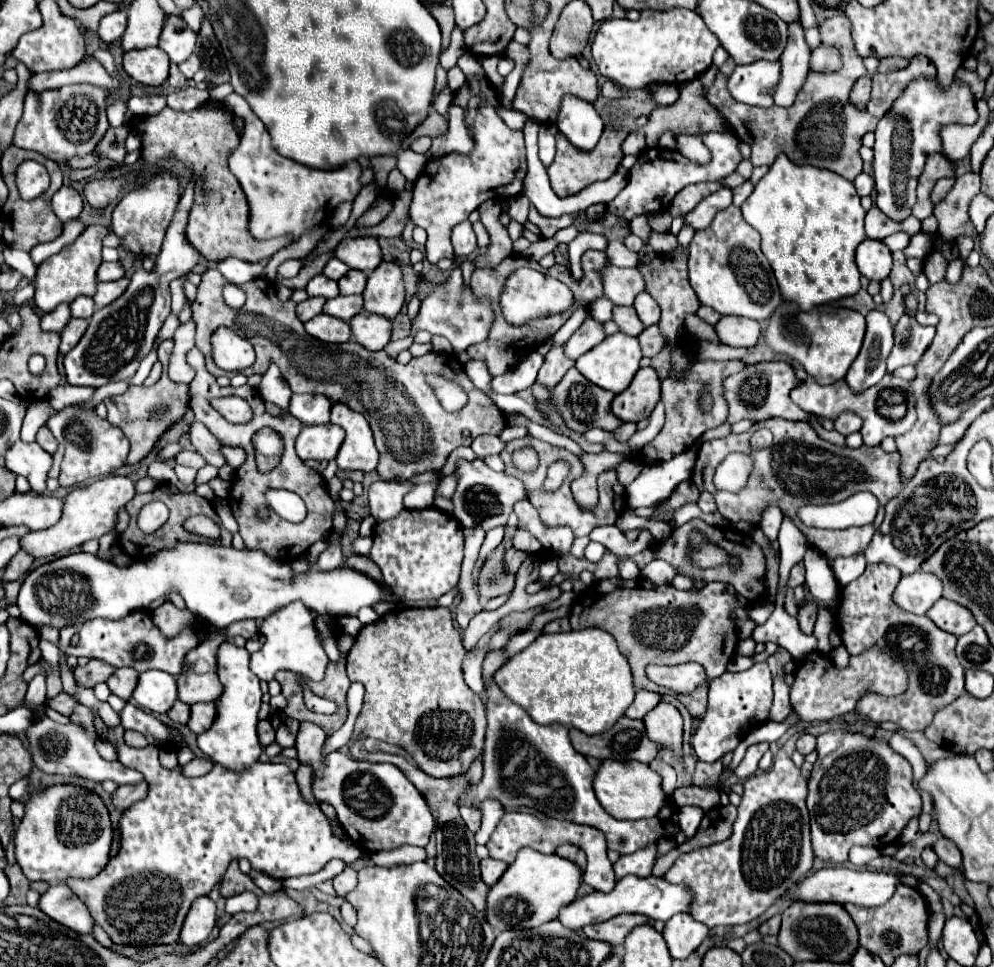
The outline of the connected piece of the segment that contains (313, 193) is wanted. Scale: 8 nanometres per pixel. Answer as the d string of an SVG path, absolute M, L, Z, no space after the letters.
M233 92L222 103L241 116L245 123L241 143L229 153L229 171L237 177L247 203L249 203L249 233L253 239L275 239L291 237L297 243L301 235L309 233L317 225L327 221L327 213L333 213L339 203L353 201L361 191L363 167L359 161L351 161L337 171L317 171L309 169L293 159L285 159L271 147L271 137L253 113L243 97Z

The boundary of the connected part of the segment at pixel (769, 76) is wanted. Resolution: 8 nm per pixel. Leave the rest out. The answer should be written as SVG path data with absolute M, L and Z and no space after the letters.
M761 59L749 65L737 65L729 77L729 91L741 103L771 107L775 103L773 87L777 87L777 79L781 79L781 63Z

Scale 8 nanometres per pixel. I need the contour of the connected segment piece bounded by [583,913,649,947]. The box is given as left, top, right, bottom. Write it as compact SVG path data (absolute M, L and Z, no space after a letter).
M625 913L625 915L617 915L605 923L597 923L597 925L587 925L583 929L583 933L589 937L589 939L595 939L595 941L605 941L613 947L617 945L623 945L625 943L625 937L631 933L633 927L637 925L645 925L649 923L649 919L645 919L645 915L633 915L633 913Z

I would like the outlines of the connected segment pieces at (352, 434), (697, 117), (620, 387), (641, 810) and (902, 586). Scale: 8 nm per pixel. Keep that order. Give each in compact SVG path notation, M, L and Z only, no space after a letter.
M335 403L331 407L331 423L345 429L347 437L337 453L337 465L341 469L361 469L373 471L377 467L377 447L373 443L373 433L369 423L357 411L351 411L343 403Z
M694 79L691 82L687 82L687 84L680 84L679 91L680 96L674 104L667 105L667 107L657 107L657 109L651 111L649 121L645 125L647 145L657 145L659 135L665 133L667 129L677 129L681 133L693 133L693 135L701 135L701 133L707 133L707 131L729 129L727 121L713 109L713 105L703 98L703 86L699 80Z
M617 331L615 335L607 335L599 345L595 345L593 349L589 349L587 353L583 353L577 361L575 361L575 367L579 369L579 373L583 377L587 377L591 383L607 389L607 391L613 391L613 393L621 393L629 387L633 375L637 373L639 369L639 361L641 361L641 347L639 347L639 341L637 337L629 337L621 331Z
M615 760L601 761L593 779L593 791L599 803L603 805L603 809L617 819L637 821L645 817L653 817L667 801L667 795L661 789L661 777L655 771L651 771L649 765L643 765L637 761L629 761L629 763Z
M915 571L899 581L893 599L901 609L911 611L915 615L925 615L933 607L933 603L941 599L941 593L941 581L935 575Z

